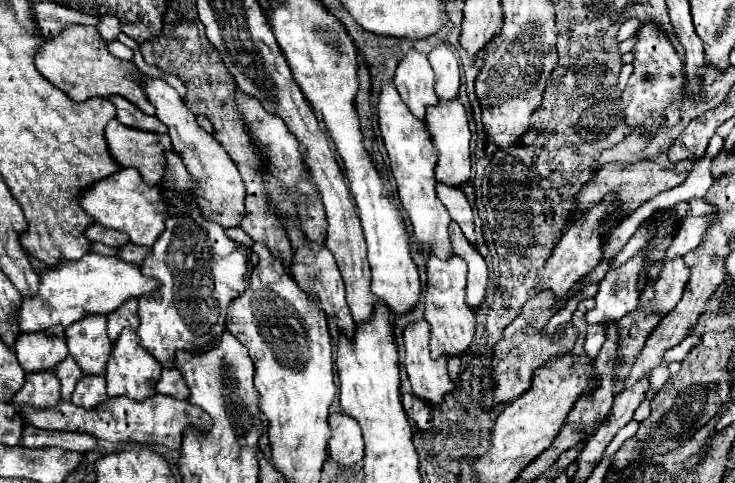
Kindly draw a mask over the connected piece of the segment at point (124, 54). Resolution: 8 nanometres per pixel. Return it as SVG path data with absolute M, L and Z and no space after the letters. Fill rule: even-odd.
M119 40L110 41L107 47L112 55L122 60L130 61L133 58L133 51Z

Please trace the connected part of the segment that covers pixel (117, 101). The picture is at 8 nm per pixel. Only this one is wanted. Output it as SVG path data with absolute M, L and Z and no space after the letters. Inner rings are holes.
M108 96L108 100L116 106L116 120L120 120L124 126L138 128L144 132L156 132L156 134L166 134L168 128L156 118L140 112L134 104L130 104L122 96Z

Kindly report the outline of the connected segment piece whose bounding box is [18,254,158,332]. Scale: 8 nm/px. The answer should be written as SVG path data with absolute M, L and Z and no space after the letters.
M86 254L74 262L62 262L40 272L36 296L22 296L18 326L22 332L40 332L50 326L70 326L88 314L110 314L124 300L140 298L156 288L156 280L144 278L136 264L128 264L116 256Z

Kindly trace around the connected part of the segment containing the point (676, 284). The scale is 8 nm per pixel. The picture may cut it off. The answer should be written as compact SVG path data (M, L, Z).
M676 256L668 262L664 262L664 268L660 270L660 276L658 280L650 280L646 282L644 290L640 292L640 302L638 302L638 310L632 312L632 314L626 314L622 320L620 320L620 338L622 338L622 346L620 346L620 368L616 368L616 378L618 378L618 384L614 388L614 394L620 394L622 392L622 382L624 378L628 376L640 348L644 346L646 338L648 338L648 332L652 332L656 328L656 324L662 320L662 316L666 316L676 304L678 300L682 298L682 292L688 284L688 266L684 264L682 256Z

